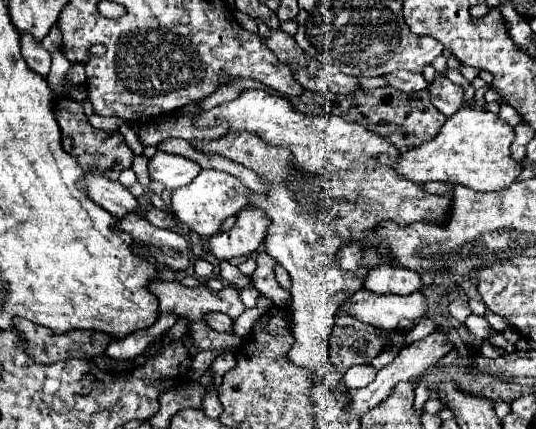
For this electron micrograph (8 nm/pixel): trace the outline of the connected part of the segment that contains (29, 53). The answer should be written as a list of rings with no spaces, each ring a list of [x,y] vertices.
[[[21,34],[19,42],[21,42],[21,54],[23,54],[27,66],[37,74],[47,76],[49,74],[49,64],[51,64],[49,52],[29,34]]]

